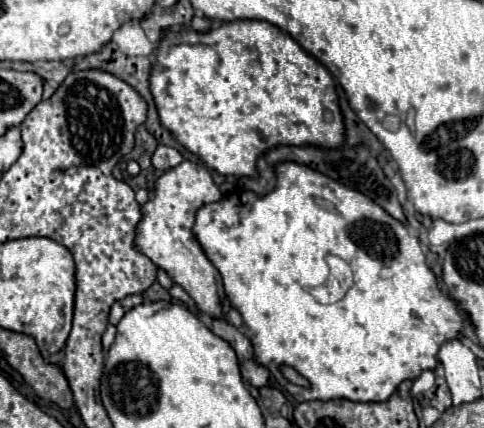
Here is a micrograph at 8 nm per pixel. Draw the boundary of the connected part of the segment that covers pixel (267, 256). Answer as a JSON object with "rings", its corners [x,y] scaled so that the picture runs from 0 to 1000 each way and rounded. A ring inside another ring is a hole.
{"rings":[[[581,376],[568,386],[568,414],[572,428],[552,456],[498,446],[419,479],[407,493],[399,526],[399,549],[419,591],[448,633],[457,633],[477,717],[494,722],[502,736],[498,773],[523,806],[523,839],[548,853],[572,895],[618,942],[643,932],[795,937],[829,890],[862,886],[870,862],[899,862],[911,797],[919,797],[919,787],[948,787],[965,741],[948,727],[936,699],[907,680],[899,643],[878,614],[866,558],[750,451],[647,400],[634,386]],[[676,596],[713,605],[733,643],[729,671],[692,713],[663,713],[626,675],[671,661],[680,647]],[[581,853],[618,867],[643,904],[626,909],[597,895],[576,867]]]}

